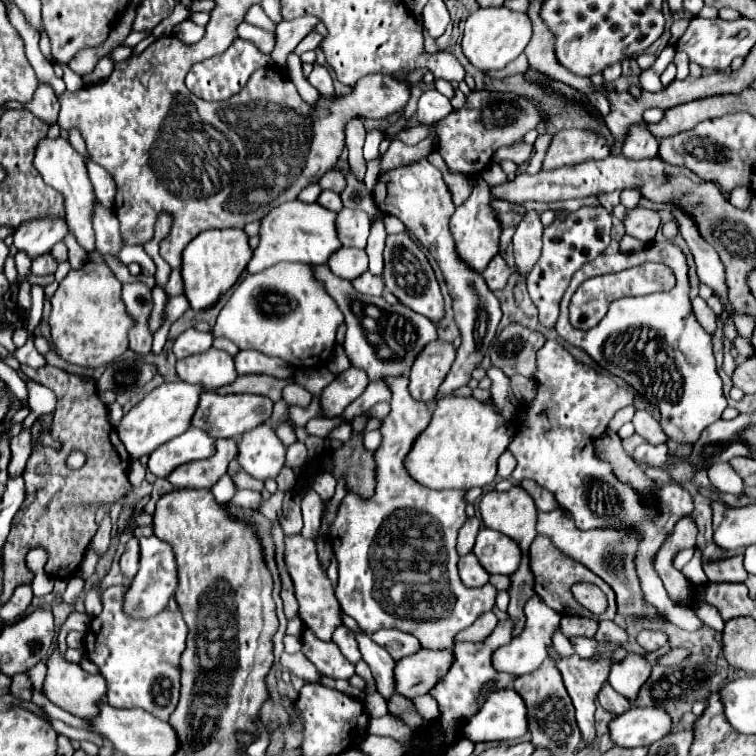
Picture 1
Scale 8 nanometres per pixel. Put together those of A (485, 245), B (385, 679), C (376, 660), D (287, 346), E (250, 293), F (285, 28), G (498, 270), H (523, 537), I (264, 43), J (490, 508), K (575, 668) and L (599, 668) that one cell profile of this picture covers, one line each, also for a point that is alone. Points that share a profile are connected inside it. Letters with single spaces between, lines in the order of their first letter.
A
B C
D E
F
G
H J
I
K L

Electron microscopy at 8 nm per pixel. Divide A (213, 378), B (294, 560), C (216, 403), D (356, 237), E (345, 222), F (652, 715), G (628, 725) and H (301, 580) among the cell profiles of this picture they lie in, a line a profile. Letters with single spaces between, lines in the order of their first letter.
A
B H
C
D E
F G

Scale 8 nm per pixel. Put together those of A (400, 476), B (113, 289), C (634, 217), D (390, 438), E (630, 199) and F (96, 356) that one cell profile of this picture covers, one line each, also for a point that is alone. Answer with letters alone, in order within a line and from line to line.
A D
B F
C
E

